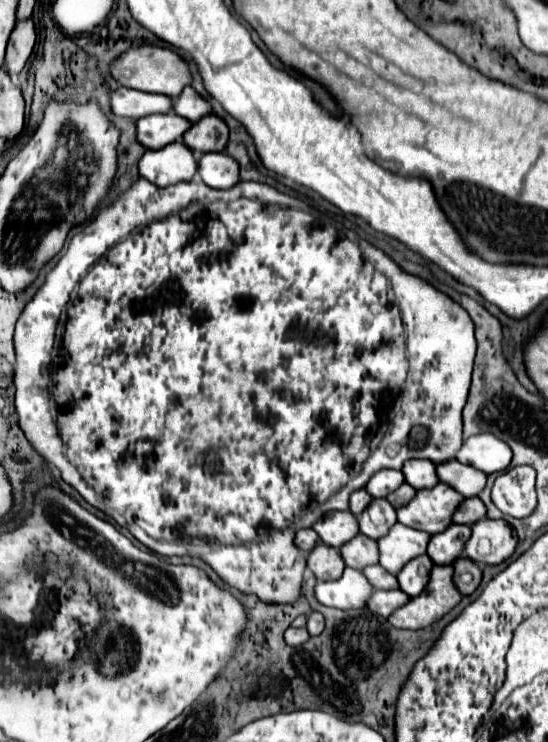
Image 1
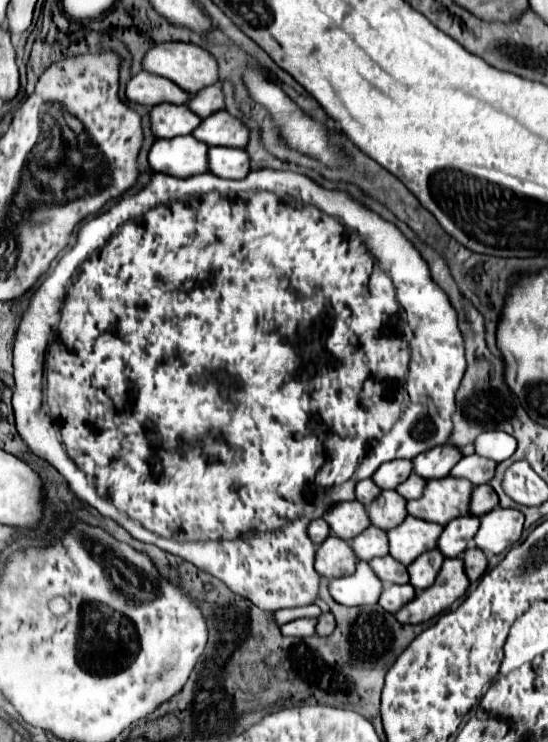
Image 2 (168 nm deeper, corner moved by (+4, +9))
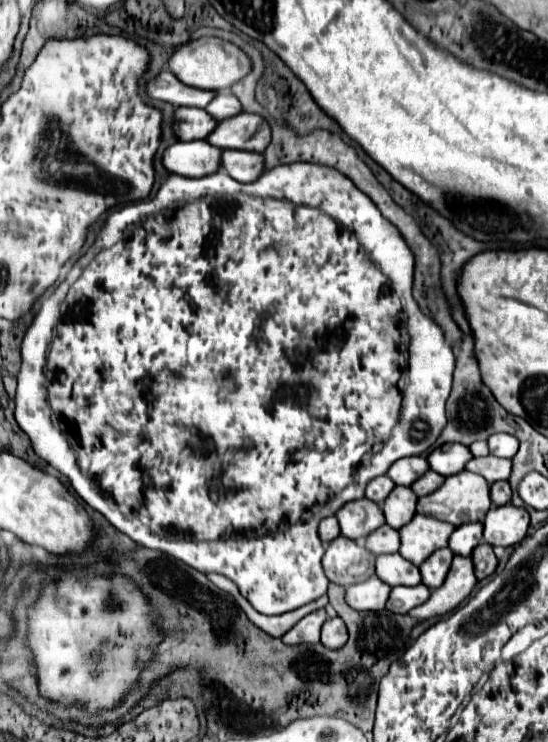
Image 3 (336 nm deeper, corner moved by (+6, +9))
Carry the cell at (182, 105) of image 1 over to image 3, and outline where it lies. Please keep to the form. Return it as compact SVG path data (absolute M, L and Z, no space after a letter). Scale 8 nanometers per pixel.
M219 91L213 97L213 101L205 107L205 111L209 115L213 115L215 121L221 121L221 119L227 119L227 117L233 117L233 115L241 113L241 103L229 91Z

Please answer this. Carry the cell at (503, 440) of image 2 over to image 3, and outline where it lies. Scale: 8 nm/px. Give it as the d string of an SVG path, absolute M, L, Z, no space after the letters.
M495 433L487 439L487 443L489 443L489 453L503 459L511 459L519 447L519 441L507 433Z

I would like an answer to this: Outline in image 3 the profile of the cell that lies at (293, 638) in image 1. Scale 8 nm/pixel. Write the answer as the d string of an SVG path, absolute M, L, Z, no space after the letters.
M325 609L313 611L307 617L303 617L295 627L291 627L281 639L287 645L297 645L297 643L317 643L319 641L319 631L321 625L327 621Z

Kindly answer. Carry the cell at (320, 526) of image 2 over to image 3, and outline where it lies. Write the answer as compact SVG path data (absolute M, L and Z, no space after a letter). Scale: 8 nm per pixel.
M325 517L321 523L319 523L319 537L321 541L327 545L329 541L333 541L335 537L339 537L339 523L335 517Z

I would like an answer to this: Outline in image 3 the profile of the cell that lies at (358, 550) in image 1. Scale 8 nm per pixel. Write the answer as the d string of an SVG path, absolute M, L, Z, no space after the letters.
M381 525L379 529L375 529L373 533L369 533L365 537L365 547L373 553L373 555L381 555L381 553L397 553L399 551L399 533L389 527L389 525Z

